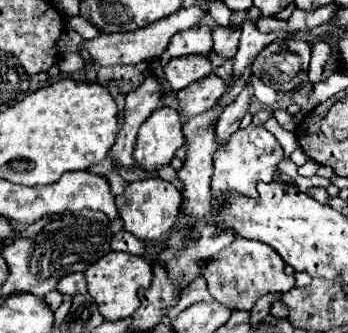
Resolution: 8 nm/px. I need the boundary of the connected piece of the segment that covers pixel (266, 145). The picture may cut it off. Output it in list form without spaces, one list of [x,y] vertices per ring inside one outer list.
[[[250,124],[244,130],[238,130],[230,142],[214,152],[214,176],[212,176],[212,206],[218,210],[224,204],[224,198],[228,192],[236,190],[244,196],[256,198],[256,184],[258,182],[270,182],[280,160],[284,158],[282,146],[278,140],[264,128]]]

